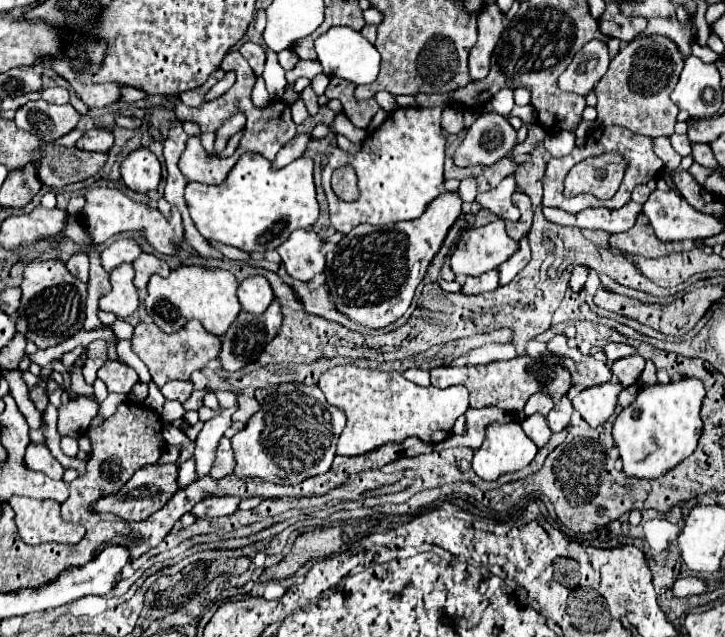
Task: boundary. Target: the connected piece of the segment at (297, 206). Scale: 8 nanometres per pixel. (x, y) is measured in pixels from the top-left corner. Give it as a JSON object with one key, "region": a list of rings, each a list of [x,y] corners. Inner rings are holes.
{"region":[[[242,154],[238,164],[230,170],[228,178],[218,184],[188,182],[186,204],[190,216],[208,240],[236,246],[246,252],[274,250],[288,240],[298,228],[310,228],[318,220],[318,202],[314,188],[314,160],[300,156],[292,164],[274,170],[272,162],[262,154]]]}

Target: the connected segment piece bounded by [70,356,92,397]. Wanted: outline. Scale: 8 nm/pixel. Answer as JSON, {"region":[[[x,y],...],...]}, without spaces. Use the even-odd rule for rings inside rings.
{"region":[[[80,356],[76,360],[76,364],[72,366],[72,372],[70,372],[70,390],[74,394],[89,397],[92,394],[92,386],[88,386],[84,382],[84,376],[82,376],[82,364],[84,364],[84,358]]]}

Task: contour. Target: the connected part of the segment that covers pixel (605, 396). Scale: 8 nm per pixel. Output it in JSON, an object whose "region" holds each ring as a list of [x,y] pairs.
{"region":[[[612,380],[582,390],[572,398],[572,404],[574,410],[578,410],[590,426],[600,426],[614,414],[620,392],[622,392],[620,382]]]}

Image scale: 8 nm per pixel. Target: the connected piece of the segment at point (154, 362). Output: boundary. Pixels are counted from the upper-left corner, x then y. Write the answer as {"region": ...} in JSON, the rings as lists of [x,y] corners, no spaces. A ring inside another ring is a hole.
{"region":[[[190,320],[186,326],[174,334],[162,332],[154,322],[140,322],[134,328],[132,350],[140,356],[140,360],[148,366],[152,380],[162,388],[170,380],[188,380],[194,370],[204,368],[216,354],[220,354],[220,336],[210,334],[202,328],[200,322]]]}

